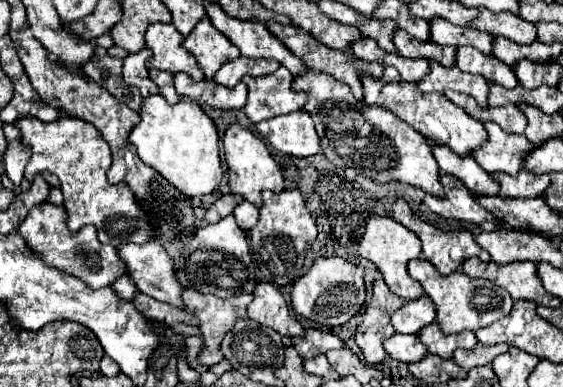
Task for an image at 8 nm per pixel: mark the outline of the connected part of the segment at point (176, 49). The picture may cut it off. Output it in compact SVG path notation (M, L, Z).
M151 24L145 34L147 48L153 50L153 60L149 60L149 68L167 70L167 72L187 72L193 80L205 80L201 68L197 68L197 60L183 48L183 36L173 28L173 24Z

